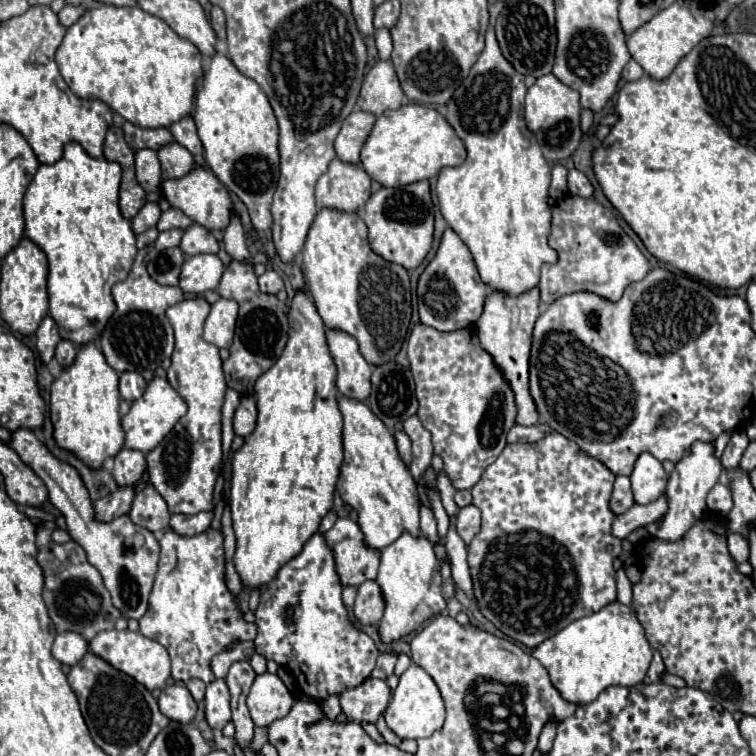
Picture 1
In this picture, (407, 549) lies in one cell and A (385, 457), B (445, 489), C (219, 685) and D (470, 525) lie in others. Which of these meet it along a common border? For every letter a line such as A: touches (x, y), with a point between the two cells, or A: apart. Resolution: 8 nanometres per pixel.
A: touches (400, 537)
B: apart
C: apart
D: apart

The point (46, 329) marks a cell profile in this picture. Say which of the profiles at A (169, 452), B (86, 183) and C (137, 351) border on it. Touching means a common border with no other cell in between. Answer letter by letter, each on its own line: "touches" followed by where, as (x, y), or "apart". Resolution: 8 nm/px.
A: apart
B: touches (56, 324)
C: apart

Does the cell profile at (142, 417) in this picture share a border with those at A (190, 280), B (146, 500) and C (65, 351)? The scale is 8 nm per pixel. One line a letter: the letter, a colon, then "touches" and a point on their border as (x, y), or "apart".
A: apart
B: apart
C: apart

